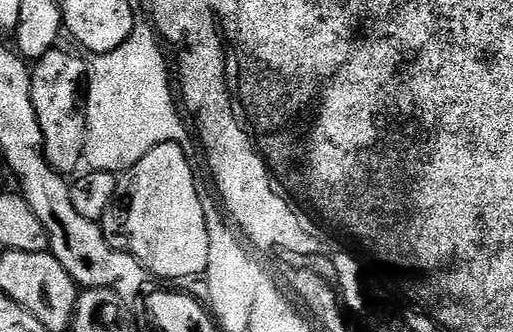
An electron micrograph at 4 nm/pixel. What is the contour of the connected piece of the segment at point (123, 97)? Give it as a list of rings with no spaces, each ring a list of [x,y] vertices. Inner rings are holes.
[[[133,32],[117,48],[103,45],[103,54],[89,55],[87,63],[87,89],[85,109],[87,111],[87,136],[83,139],[83,154],[92,171],[122,172],[137,164],[151,149],[166,142],[186,143],[188,127],[175,121],[175,110],[171,110],[171,98],[167,98],[167,78],[163,78],[163,65],[153,70],[135,70],[131,64],[133,54]],[[105,58],[113,66],[101,66]]]

